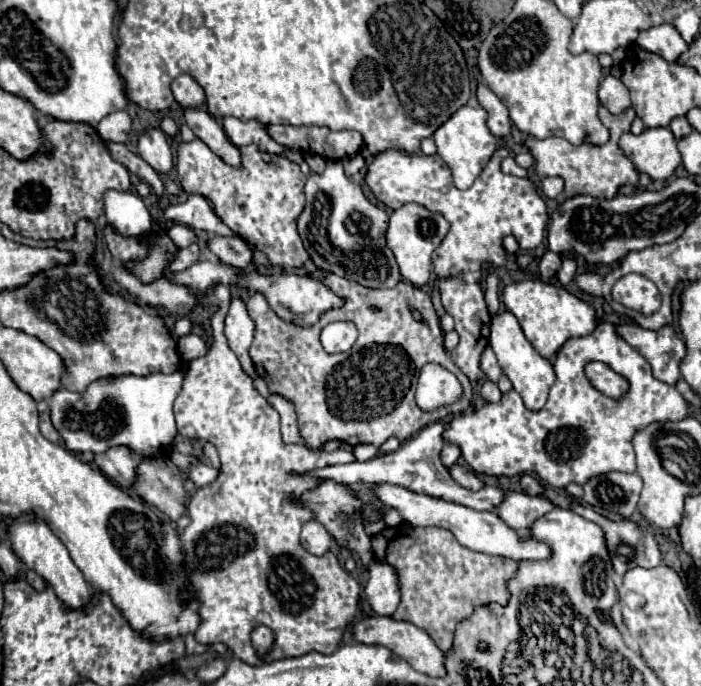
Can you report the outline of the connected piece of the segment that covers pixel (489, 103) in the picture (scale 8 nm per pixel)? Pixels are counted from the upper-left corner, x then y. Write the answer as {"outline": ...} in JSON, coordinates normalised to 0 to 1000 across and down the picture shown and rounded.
{"outline":[[[682,124],[682,150],[696,162],[696,188],[708,197],[708,200],[725,200],[728,197],[728,171],[725,171],[725,159],[722,153],[693,127],[693,124]]]}

